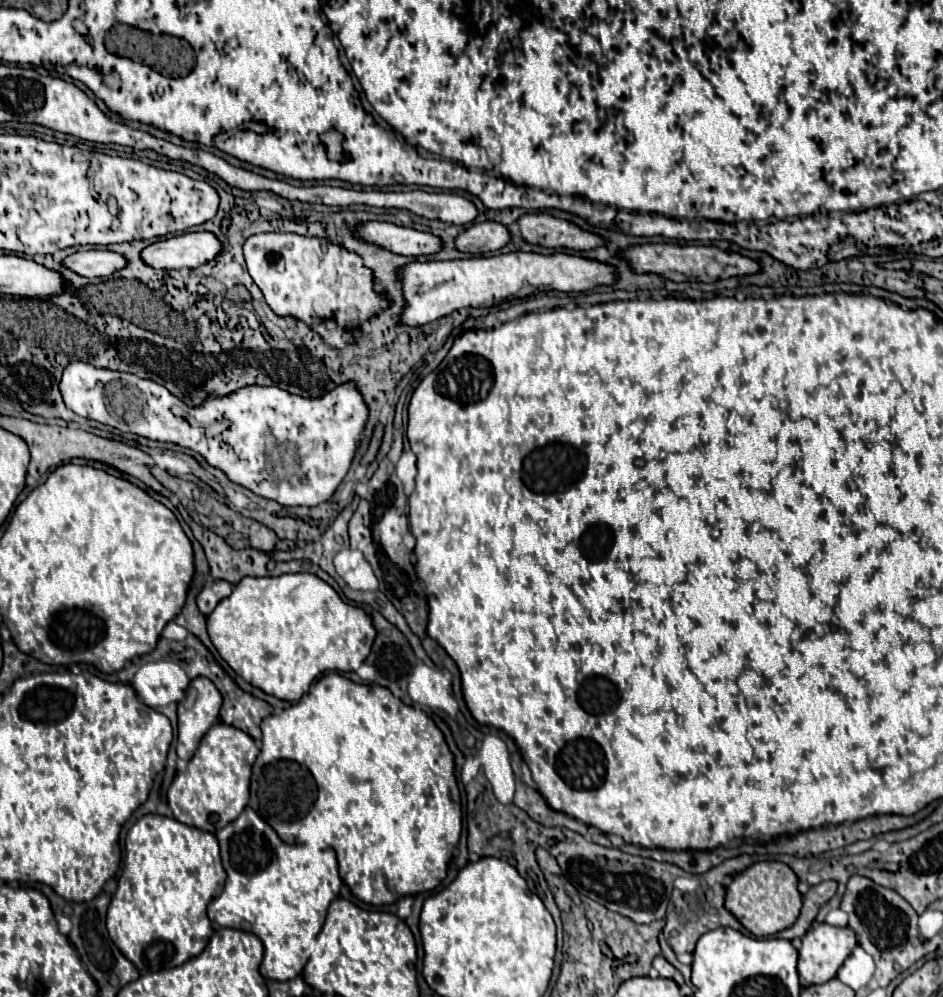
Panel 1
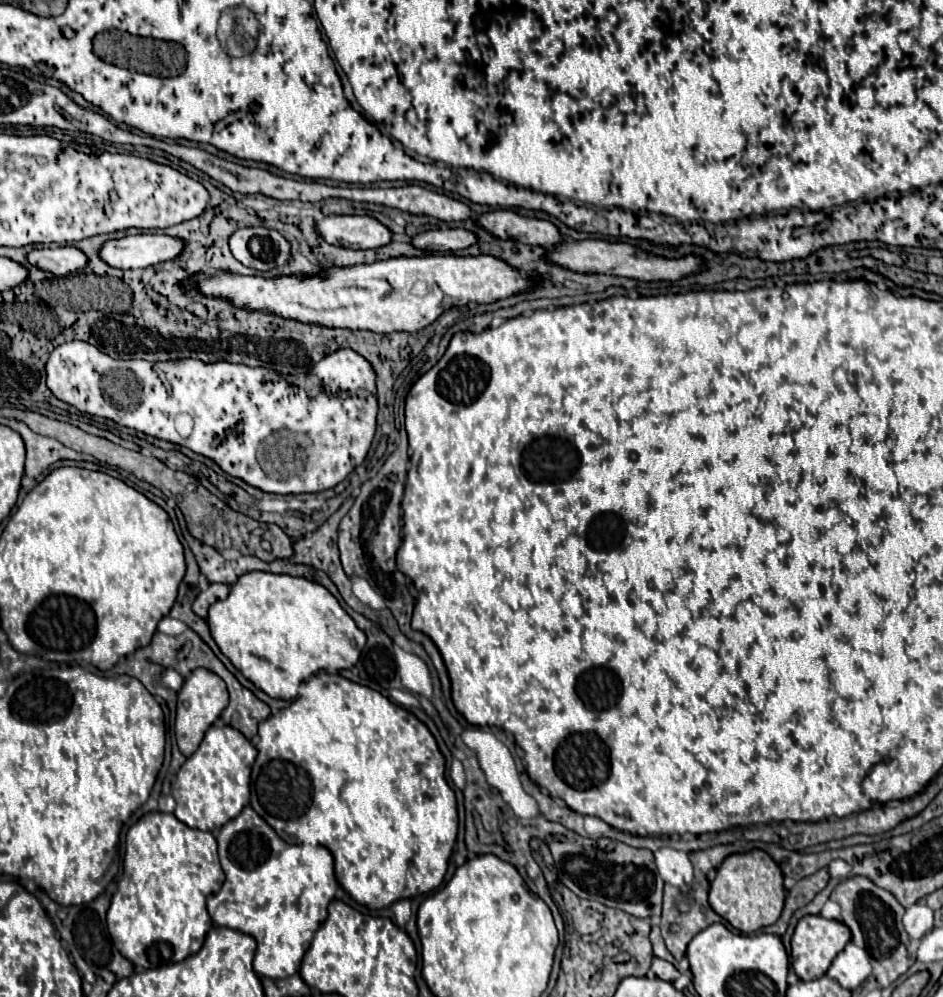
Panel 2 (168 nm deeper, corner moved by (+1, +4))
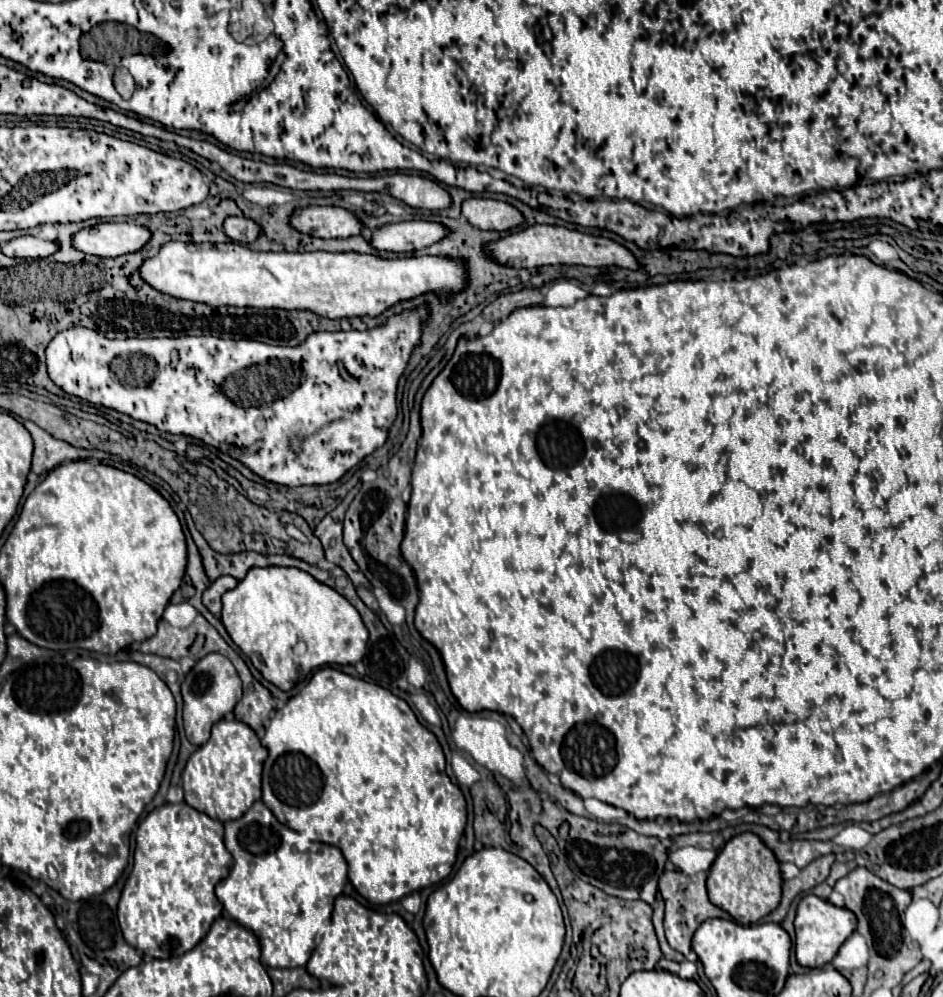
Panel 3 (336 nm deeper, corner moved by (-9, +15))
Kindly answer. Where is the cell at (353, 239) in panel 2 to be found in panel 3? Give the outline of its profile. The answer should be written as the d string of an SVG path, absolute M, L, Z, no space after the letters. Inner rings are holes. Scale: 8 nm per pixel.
M305 207L297 213L297 217L293 217L293 225L297 225L303 233L323 239L345 239L365 233L365 225L359 217L343 207Z

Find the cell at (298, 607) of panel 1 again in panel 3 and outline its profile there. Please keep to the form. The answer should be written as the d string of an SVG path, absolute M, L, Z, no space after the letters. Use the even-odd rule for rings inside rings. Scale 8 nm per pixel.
M253 567L235 589L223 593L221 621L233 639L233 643L251 659L255 669L269 683L283 691L291 691L299 681L303 681L313 669L337 663L353 665L361 661L367 653L369 631L365 629L357 609L339 595L333 587L317 581L309 573L293 567Z

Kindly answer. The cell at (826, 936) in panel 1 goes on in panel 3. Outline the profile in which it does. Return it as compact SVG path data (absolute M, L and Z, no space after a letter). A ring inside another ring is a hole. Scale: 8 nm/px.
M807 895L801 899L797 917L795 917L795 955L797 963L803 967L823 967L827 965L843 941L855 931L857 927L857 917L845 909L845 907L835 907L833 903L819 899L817 895Z

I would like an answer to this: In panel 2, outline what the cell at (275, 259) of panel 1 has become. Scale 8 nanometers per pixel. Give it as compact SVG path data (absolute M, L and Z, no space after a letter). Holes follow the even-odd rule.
M239 228L229 238L231 254L257 272L269 272L289 260L289 242L275 230Z

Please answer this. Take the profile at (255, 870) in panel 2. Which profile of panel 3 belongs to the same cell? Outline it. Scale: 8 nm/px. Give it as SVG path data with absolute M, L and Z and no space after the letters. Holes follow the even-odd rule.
M255 801L243 817L225 823L225 847L235 859L229 877L215 887L225 911L259 937L265 967L305 965L321 939L321 927L331 919L333 901L343 893L347 881L341 849L303 841L279 823L263 801Z

